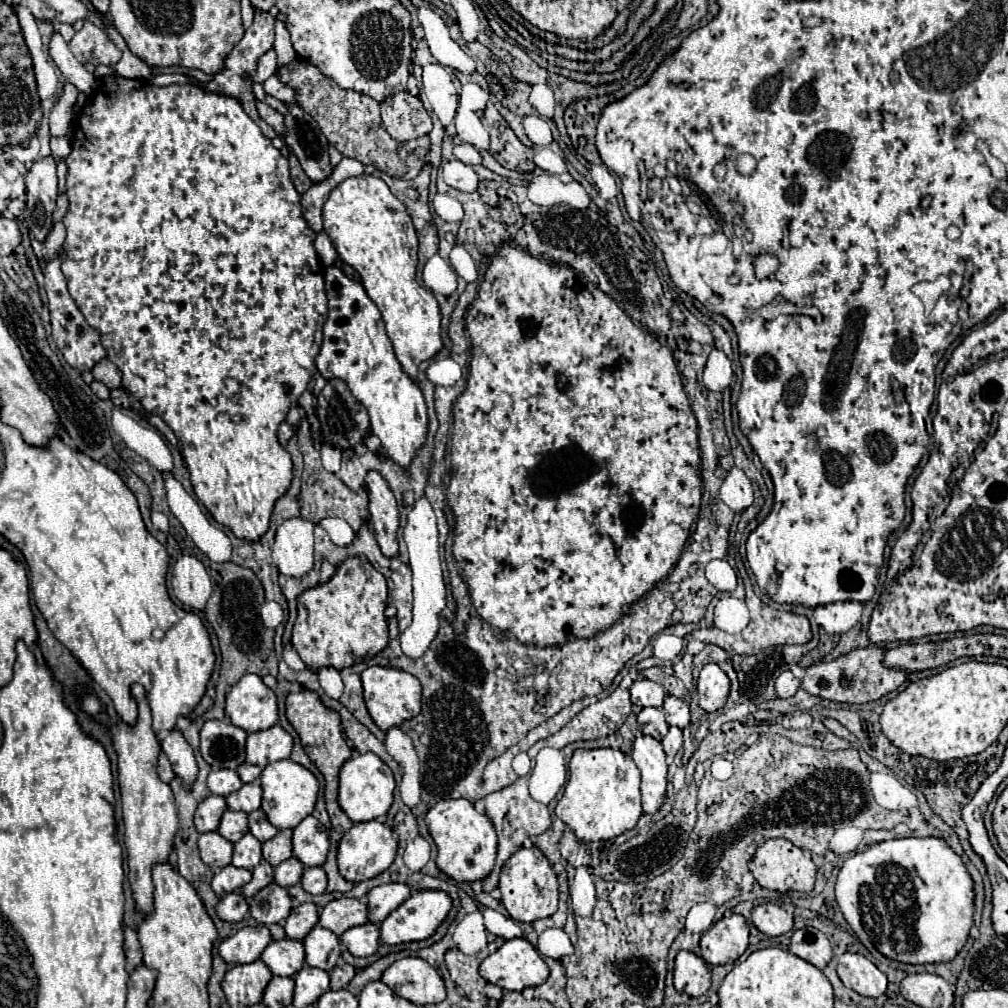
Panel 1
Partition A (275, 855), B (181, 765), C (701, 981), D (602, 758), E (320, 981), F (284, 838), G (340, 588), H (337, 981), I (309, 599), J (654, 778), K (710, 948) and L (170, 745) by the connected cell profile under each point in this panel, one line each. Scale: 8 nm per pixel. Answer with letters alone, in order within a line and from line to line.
A F
B L
C
D
E
G I
H
J
K

